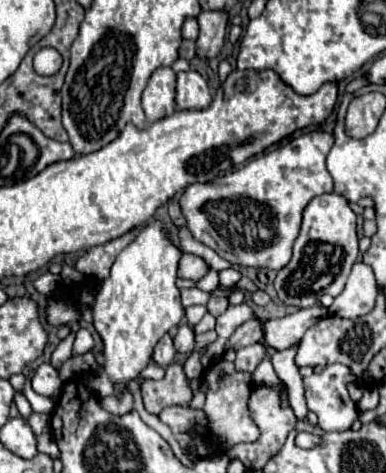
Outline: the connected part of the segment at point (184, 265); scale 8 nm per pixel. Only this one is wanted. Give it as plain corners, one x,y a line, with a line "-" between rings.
182,254
180,262
178,262
178,278
190,278
190,280
198,280
202,276
206,276
208,272
208,264
194,254

